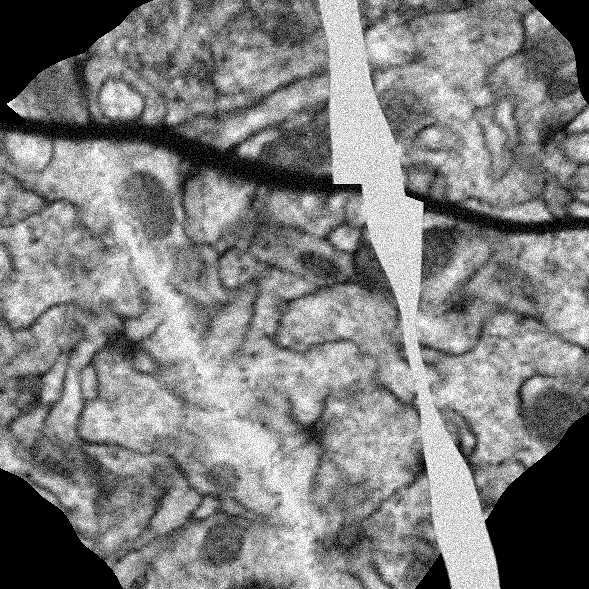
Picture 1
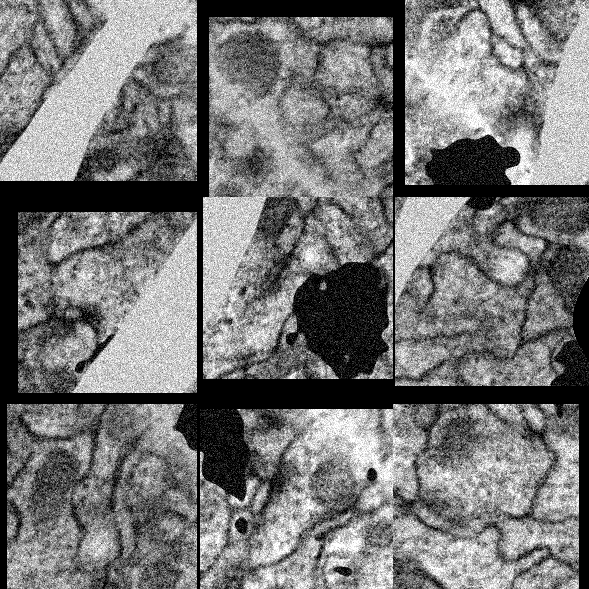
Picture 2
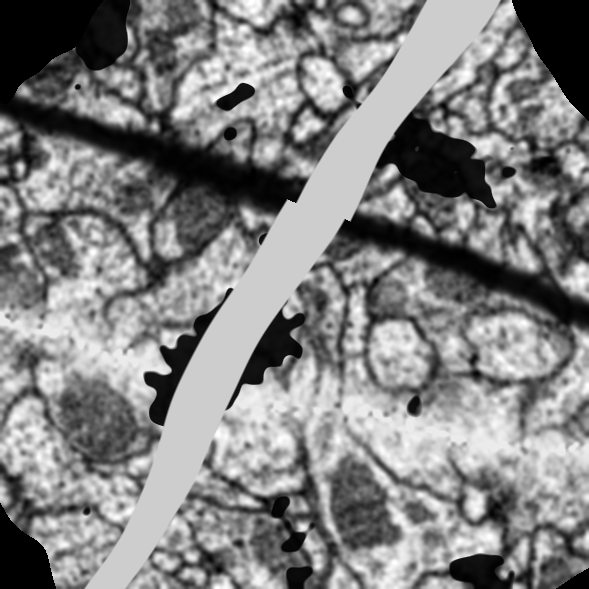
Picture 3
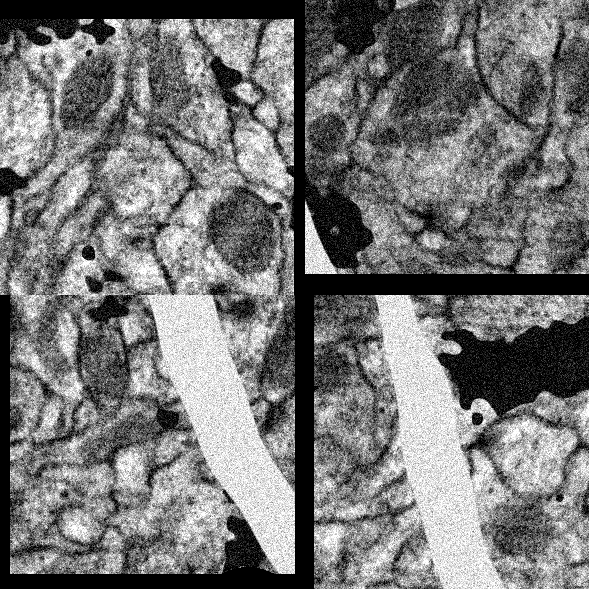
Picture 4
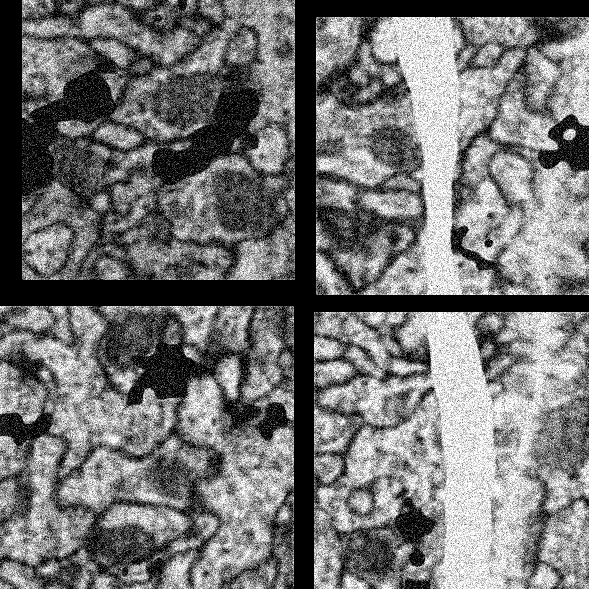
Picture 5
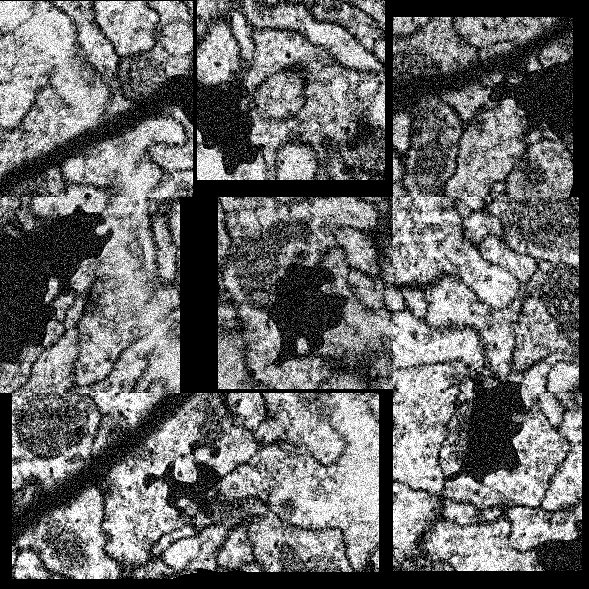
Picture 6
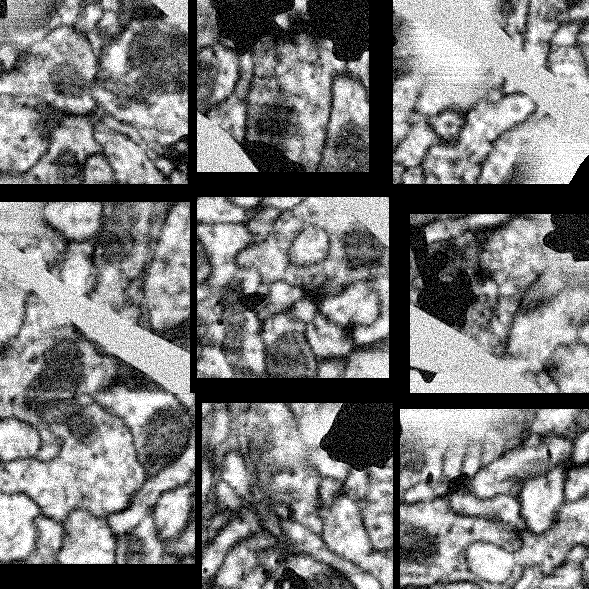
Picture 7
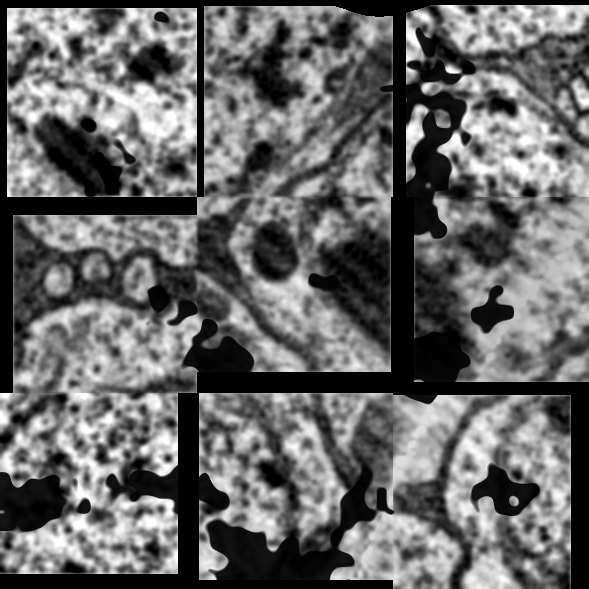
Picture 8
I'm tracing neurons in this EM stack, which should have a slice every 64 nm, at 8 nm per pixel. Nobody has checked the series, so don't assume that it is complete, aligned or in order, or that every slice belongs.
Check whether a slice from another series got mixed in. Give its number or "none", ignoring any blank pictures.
8

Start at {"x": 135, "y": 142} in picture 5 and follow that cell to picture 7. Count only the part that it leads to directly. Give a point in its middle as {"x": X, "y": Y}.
{"x": 325, "y": 340}

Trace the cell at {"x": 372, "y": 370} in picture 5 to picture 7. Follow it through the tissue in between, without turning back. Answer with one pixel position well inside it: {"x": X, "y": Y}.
{"x": 15, "y": 440}

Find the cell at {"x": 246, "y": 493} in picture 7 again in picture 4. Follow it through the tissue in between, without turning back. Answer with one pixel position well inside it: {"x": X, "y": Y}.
{"x": 141, "y": 96}

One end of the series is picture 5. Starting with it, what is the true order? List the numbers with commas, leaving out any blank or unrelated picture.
5, 1, 2, 6, 3, 4, 7

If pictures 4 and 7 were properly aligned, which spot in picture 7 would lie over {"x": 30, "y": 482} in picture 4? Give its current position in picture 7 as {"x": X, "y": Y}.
{"x": 438, "y": 518}

